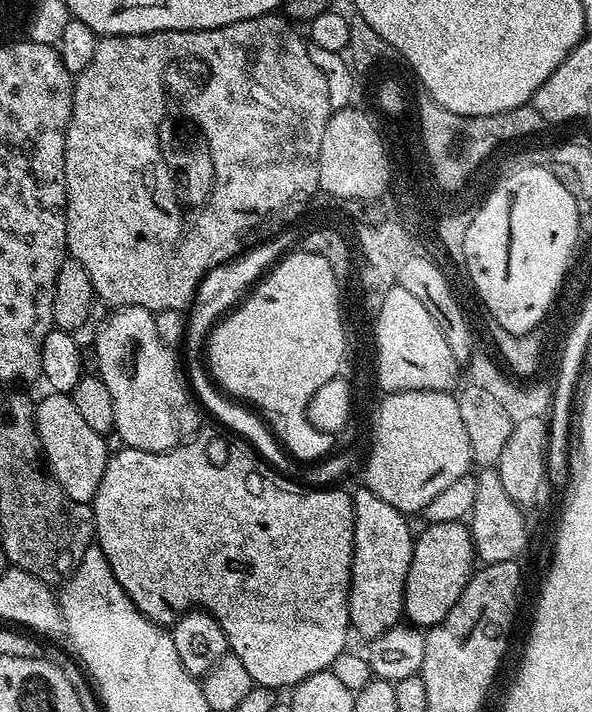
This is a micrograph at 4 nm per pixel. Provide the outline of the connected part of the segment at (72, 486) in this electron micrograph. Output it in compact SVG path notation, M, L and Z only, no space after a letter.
M51 391L47 395L35 409L36 430L50 474L68 498L89 504L97 494L110 455L107 439L87 425L69 393Z

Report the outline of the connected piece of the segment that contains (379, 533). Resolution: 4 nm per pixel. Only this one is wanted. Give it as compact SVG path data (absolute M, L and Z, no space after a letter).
M367 486L351 493L354 506L354 550L352 551L352 584L348 587L348 623L351 631L363 638L371 638L401 623L404 616L404 587L412 561L414 531L408 525L409 517L390 502L382 502Z

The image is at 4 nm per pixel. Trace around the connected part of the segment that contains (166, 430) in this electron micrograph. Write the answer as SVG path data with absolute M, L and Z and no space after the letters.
M118 308L96 336L96 364L99 378L110 390L114 404L114 432L120 435L119 443L147 452L169 452L189 438L197 435L202 408L192 389L181 361L176 361L173 345L158 336L155 315L145 308Z

